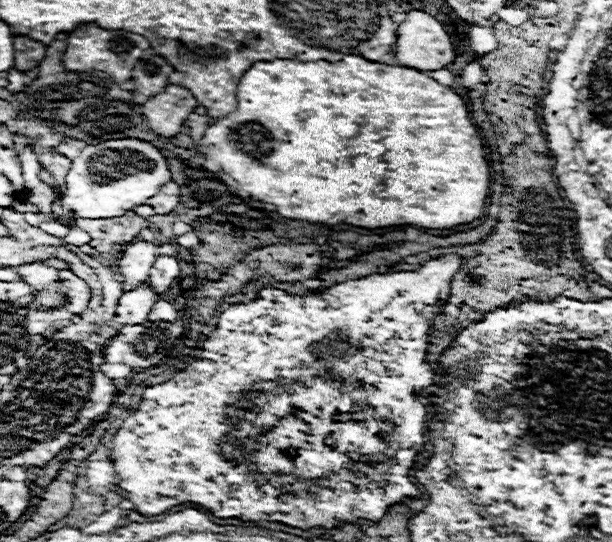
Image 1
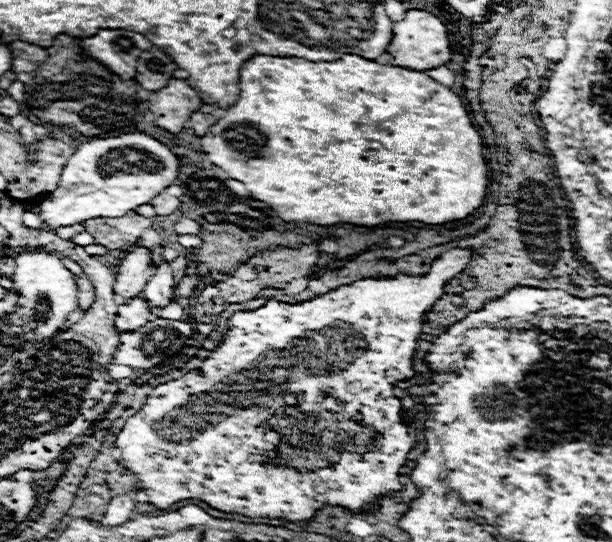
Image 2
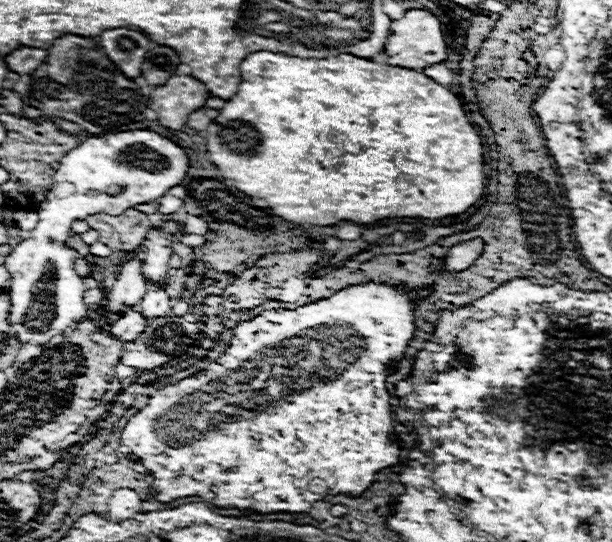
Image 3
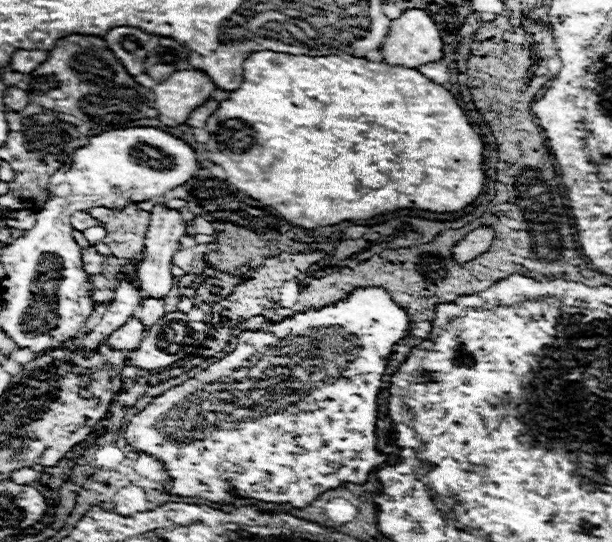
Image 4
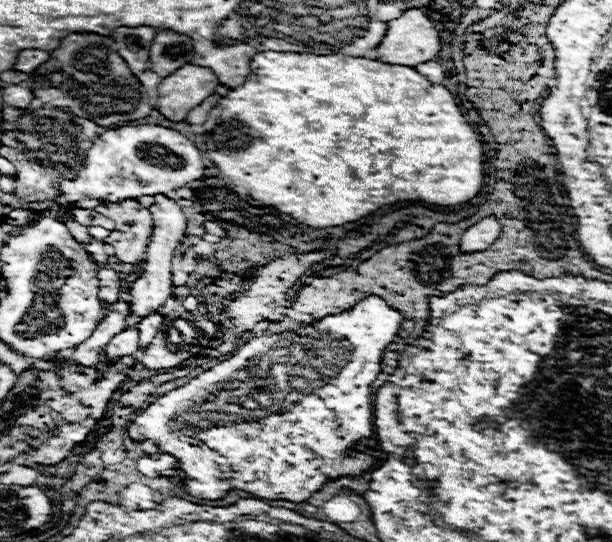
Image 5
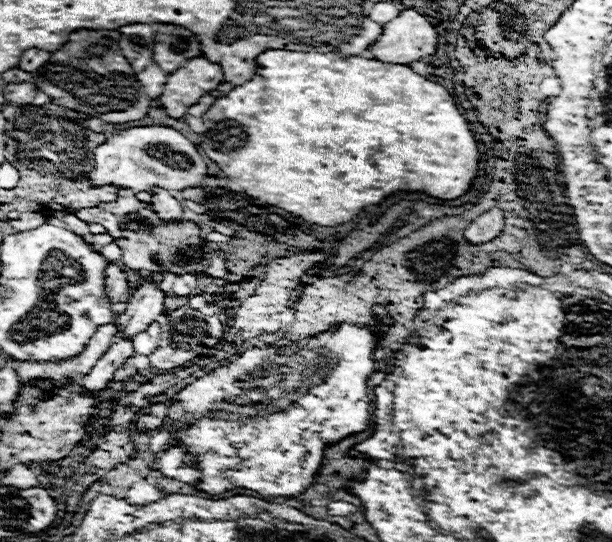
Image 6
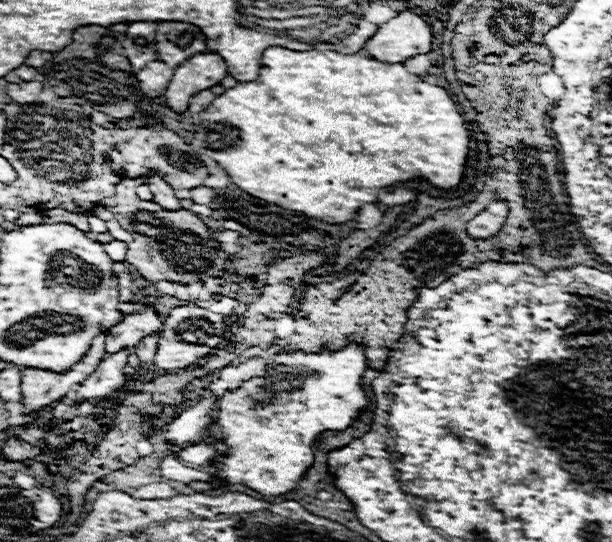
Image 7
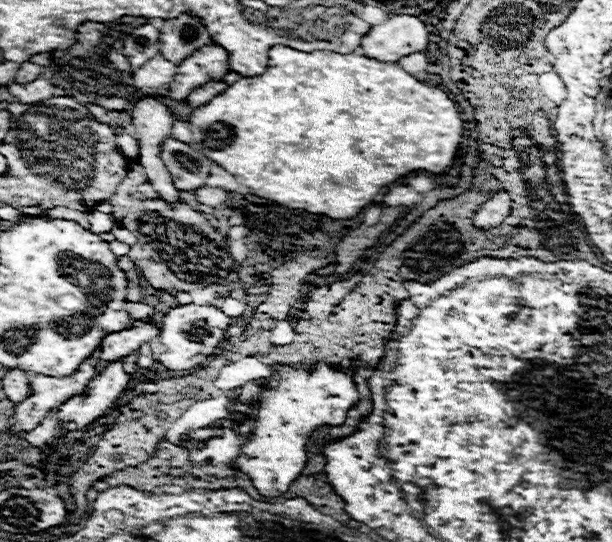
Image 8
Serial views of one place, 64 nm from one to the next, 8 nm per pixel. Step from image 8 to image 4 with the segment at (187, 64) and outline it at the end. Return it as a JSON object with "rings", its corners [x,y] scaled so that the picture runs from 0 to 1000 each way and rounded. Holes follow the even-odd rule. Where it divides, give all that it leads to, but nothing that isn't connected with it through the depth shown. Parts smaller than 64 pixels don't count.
{"rings":[[[294,129],[294,133],[284,133],[275,148],[258,151],[252,159],[252,199],[258,203],[258,218],[265,229],[294,232],[307,221],[307,214],[324,196],[330,196],[340,185],[346,170],[350,170],[350,155],[337,137],[320,133],[320,129]]]}

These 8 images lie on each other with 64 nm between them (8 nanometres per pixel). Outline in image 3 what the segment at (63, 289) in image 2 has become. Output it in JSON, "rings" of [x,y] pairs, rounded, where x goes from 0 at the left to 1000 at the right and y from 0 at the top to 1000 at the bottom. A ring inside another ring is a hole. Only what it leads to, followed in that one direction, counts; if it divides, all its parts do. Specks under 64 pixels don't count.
{"rings":[[[206,240],[186,244],[170,251],[147,251],[131,269],[124,269],[111,288],[105,288],[98,310],[88,321],[88,339],[75,354],[72,373],[62,380],[62,417],[49,428],[49,439],[36,443],[20,458],[10,472],[10,498],[20,506],[20,572],[16,572],[16,598],[23,601],[26,620],[36,631],[72,638],[92,616],[105,616],[114,598],[134,590],[144,579],[144,565],[137,561],[137,524],[134,513],[121,498],[124,465],[105,454],[105,443],[114,435],[114,413],[121,406],[137,406],[150,395],[203,395],[209,384],[225,376],[242,376],[271,358],[281,343],[291,343],[307,314],[307,288],[294,269],[278,262],[275,255],[248,244],[248,240]]]}

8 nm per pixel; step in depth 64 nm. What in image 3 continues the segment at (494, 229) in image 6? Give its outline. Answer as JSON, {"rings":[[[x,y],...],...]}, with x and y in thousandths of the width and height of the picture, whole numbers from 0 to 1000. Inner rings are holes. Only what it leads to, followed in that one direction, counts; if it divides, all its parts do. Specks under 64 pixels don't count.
{"rings":[[[765,443],[755,450],[745,450],[739,461],[732,461],[725,476],[725,498],[729,502],[755,502],[758,494],[771,491],[771,483],[788,469],[788,443]]]}

